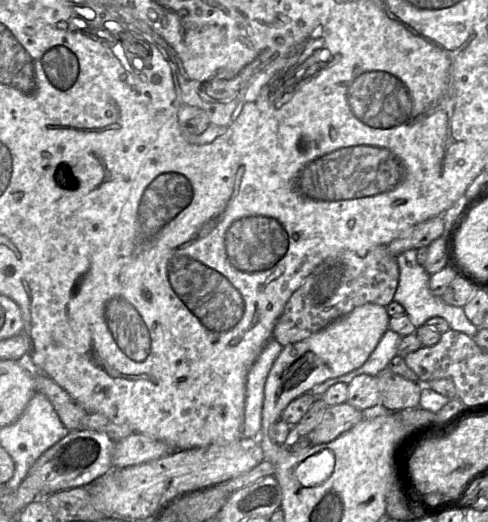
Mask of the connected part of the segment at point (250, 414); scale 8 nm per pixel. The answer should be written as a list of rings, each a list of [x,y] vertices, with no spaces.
[[[271,338],[248,372],[242,428],[243,437],[257,439],[259,437],[265,383],[282,349],[283,346]]]

